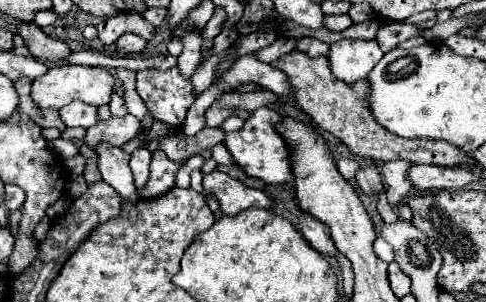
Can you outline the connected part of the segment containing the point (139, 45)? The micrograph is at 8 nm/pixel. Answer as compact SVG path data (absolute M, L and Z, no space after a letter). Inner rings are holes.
M122 34L118 40L116 40L116 52L118 54L138 54L146 48L146 40L136 36L136 34Z

